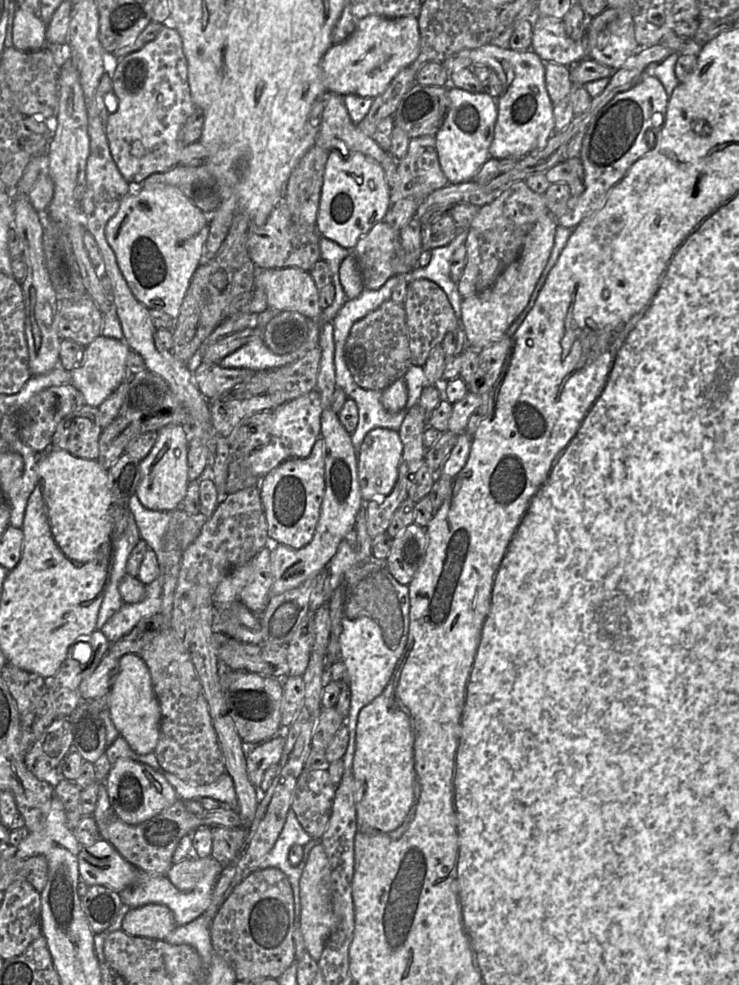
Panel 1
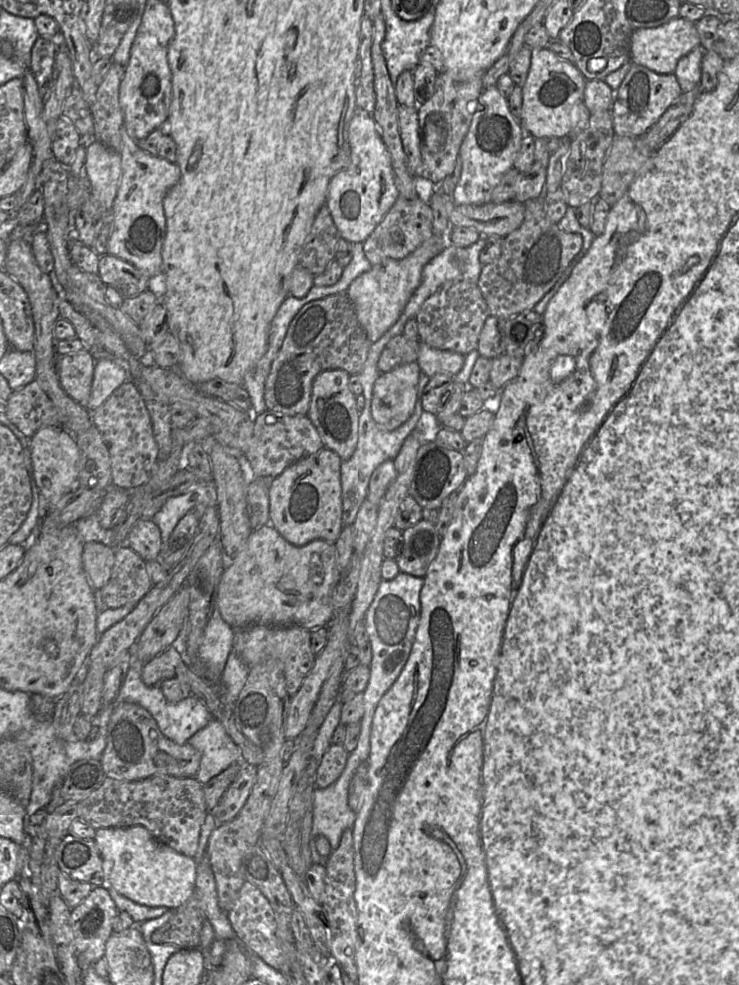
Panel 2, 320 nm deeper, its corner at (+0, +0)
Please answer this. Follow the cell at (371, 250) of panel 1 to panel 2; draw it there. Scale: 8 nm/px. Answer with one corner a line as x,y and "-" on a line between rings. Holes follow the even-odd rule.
399,196
394,206
364,241
364,252
372,266
380,265
392,259
403,259
433,234
433,211
430,205
420,197
406,199
403,196

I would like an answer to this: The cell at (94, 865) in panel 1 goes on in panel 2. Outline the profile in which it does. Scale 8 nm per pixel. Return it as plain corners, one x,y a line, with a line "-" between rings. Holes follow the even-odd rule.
143,826
97,829
94,841
103,860
105,883
142,905
170,909
184,904
194,893
197,863
156,840

